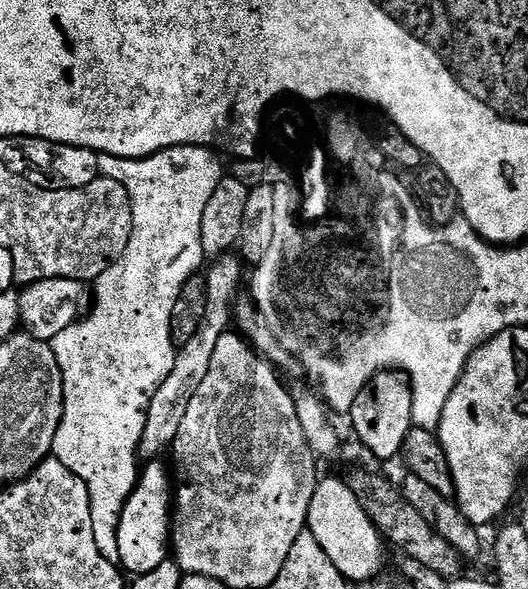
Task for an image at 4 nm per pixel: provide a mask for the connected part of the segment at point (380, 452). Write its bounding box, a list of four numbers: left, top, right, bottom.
[350,370,413,460]

